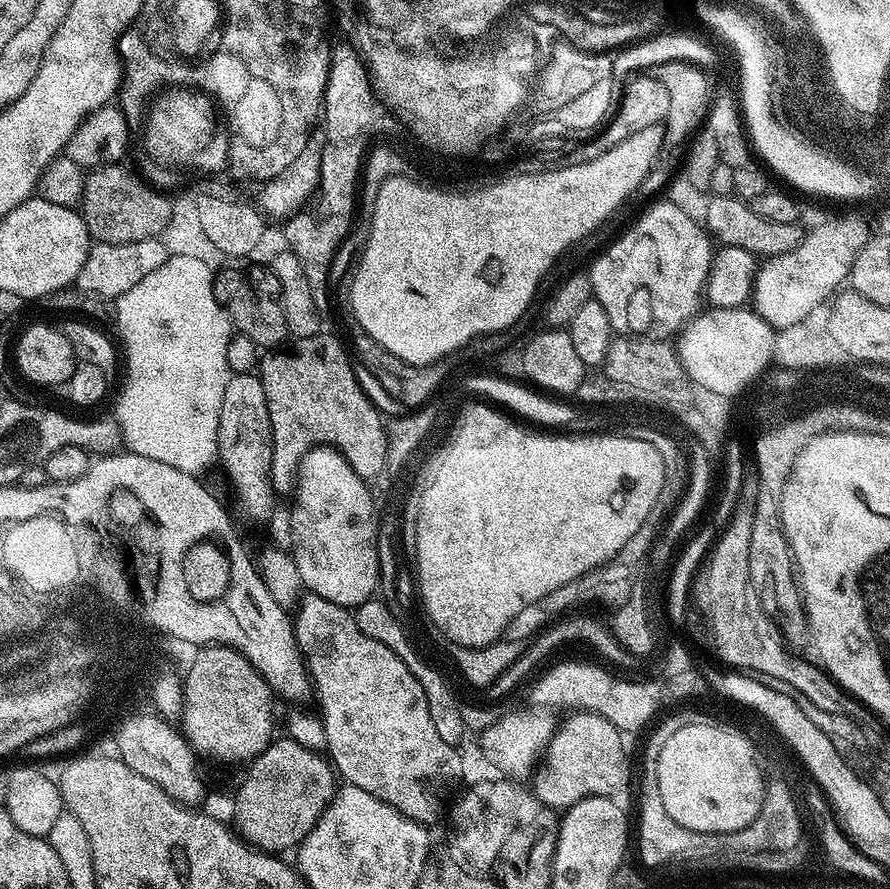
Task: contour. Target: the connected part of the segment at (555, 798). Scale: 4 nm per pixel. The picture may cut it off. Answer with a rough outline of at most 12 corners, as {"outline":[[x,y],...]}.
{"outline":[[573,711],[535,769],[548,810],[628,784],[625,737]]}

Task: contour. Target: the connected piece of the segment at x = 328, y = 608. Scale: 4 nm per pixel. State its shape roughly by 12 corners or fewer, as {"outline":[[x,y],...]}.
{"outline":[[305,595],[300,648],[339,779],[425,826],[463,762],[418,678]]}

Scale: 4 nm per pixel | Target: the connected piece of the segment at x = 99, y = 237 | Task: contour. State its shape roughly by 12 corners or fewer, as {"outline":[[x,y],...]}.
{"outline":[[119,163],[83,177],[101,244],[159,237],[173,201]]}

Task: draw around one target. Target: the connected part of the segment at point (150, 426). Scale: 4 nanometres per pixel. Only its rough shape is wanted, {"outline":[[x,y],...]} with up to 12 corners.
{"outline":[[200,254],[114,301],[123,447],[218,460],[234,335]]}

